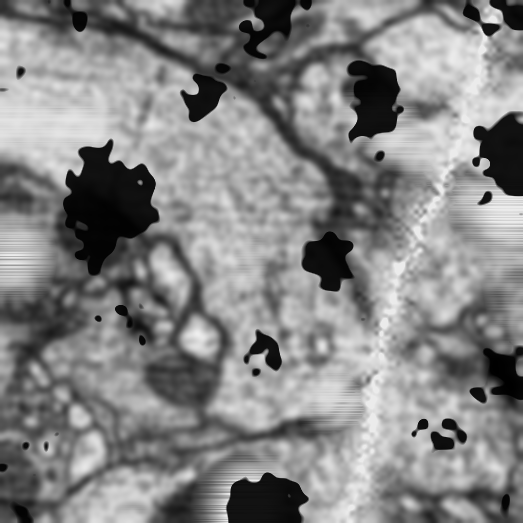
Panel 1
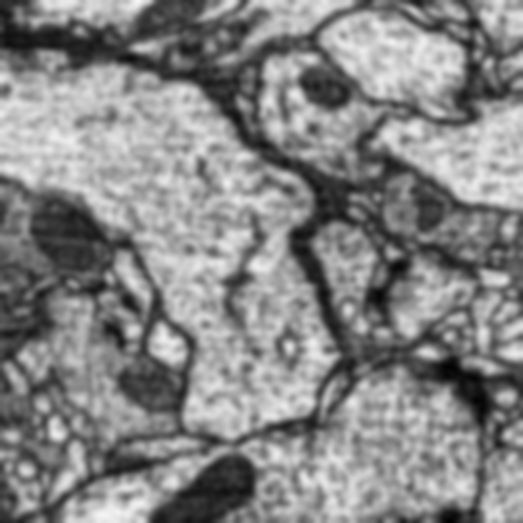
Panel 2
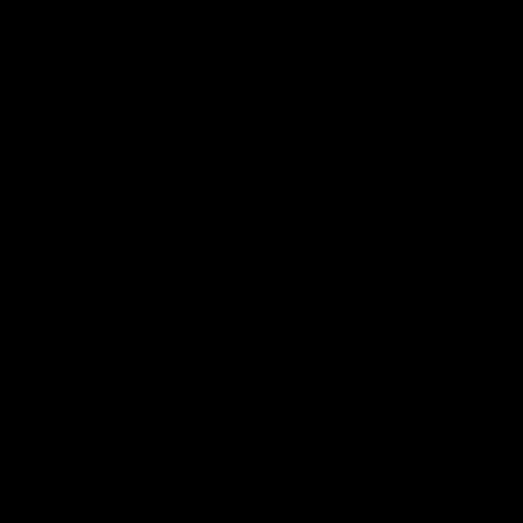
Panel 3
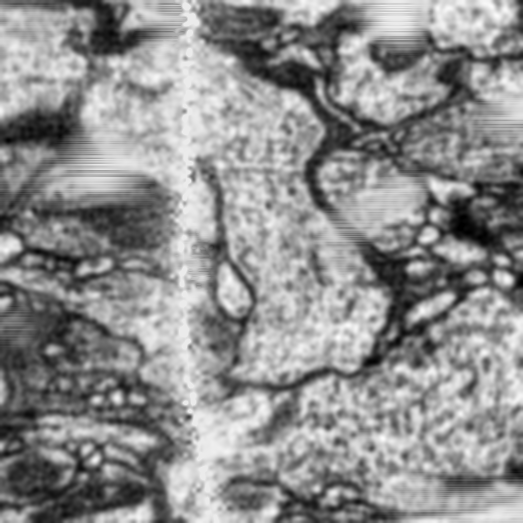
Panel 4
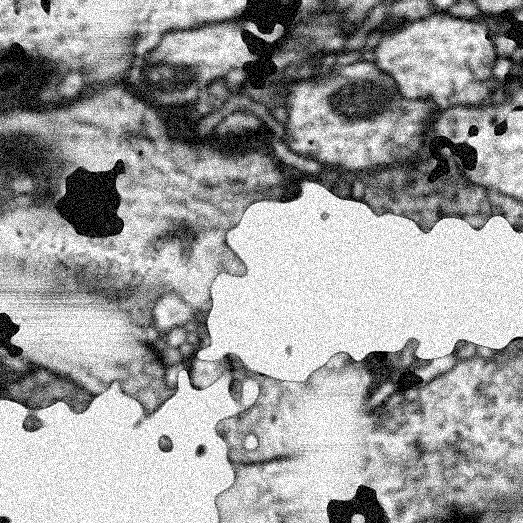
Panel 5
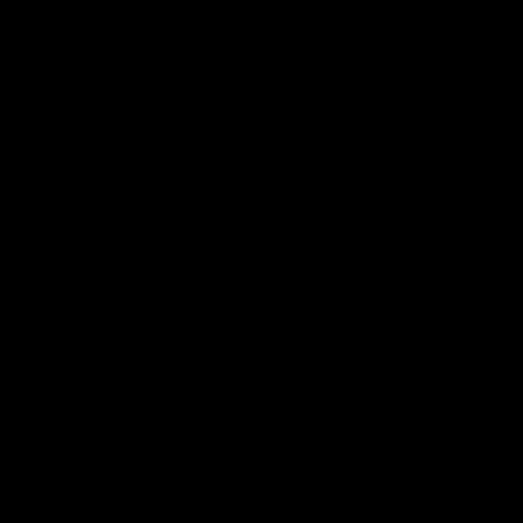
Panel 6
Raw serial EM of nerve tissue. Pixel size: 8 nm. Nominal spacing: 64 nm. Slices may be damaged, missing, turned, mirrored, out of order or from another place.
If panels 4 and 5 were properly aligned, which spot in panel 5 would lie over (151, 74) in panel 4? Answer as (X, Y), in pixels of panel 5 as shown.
(97, 121)

